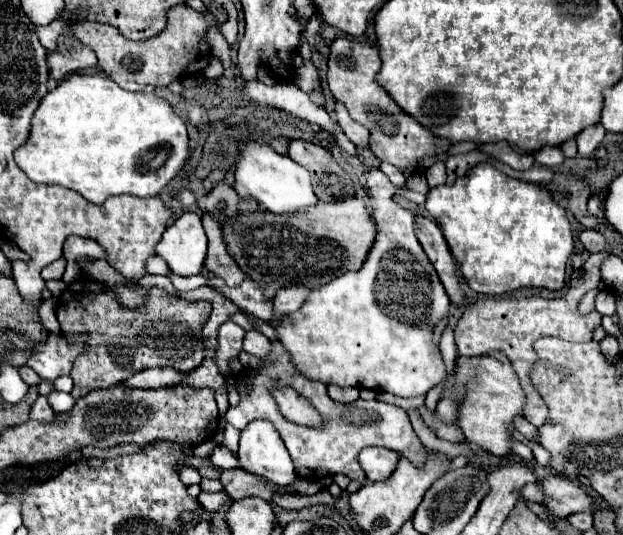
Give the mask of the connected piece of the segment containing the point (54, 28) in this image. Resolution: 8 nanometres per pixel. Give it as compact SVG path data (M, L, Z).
M56 20L56 22L50 22L50 24L46 24L46 26L36 26L36 34L38 34L40 44L42 44L46 50L52 50L52 48L56 48L58 36L72 36L72 30L70 30L68 24Z

